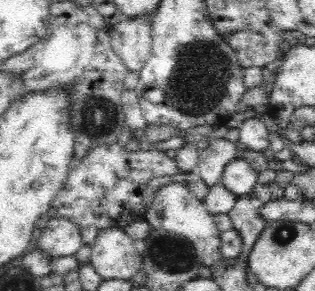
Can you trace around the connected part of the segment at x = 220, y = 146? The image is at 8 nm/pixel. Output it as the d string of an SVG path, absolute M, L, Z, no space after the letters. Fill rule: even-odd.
M210 139L208 147L199 154L200 176L209 187L220 182L226 166L237 159L238 147L228 139Z

